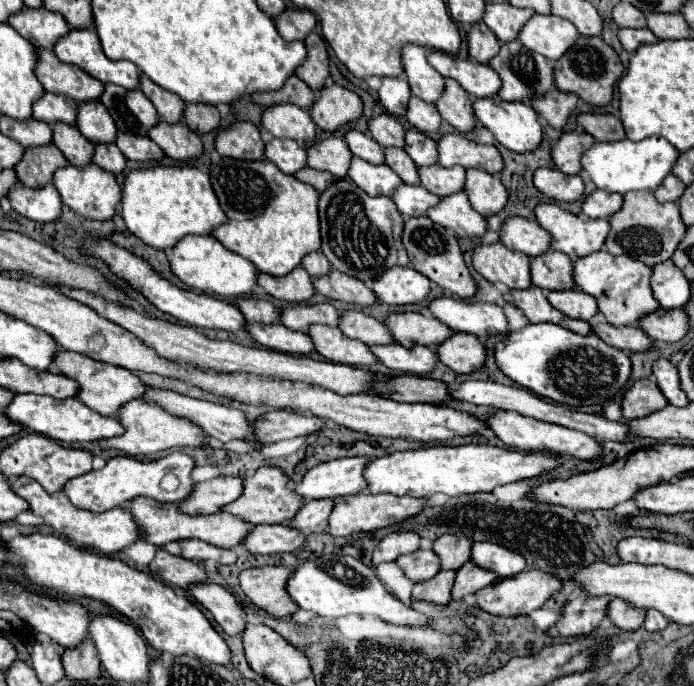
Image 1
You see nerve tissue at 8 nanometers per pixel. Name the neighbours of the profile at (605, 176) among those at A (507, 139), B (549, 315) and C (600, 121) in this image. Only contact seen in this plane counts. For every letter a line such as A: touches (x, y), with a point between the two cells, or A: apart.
A: apart
B: apart
C: touches (610, 140)

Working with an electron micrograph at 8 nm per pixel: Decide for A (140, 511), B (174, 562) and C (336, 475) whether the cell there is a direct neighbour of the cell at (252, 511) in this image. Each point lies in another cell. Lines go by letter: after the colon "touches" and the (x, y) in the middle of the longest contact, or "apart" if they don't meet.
A: touches (238, 517)
B: apart
C: touches (298, 493)

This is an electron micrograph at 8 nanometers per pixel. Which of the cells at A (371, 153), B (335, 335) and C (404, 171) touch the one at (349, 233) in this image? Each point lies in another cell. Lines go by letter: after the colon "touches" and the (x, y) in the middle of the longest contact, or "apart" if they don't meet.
A: apart
B: apart
C: apart

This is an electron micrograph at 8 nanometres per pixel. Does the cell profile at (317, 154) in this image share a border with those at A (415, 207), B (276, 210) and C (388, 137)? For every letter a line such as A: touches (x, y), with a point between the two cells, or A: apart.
A: apart
B: apart
C: apart

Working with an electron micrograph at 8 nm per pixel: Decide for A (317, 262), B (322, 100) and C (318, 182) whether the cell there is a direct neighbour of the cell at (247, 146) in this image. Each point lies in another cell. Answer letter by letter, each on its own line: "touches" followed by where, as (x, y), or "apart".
A: apart
B: apart
C: apart

